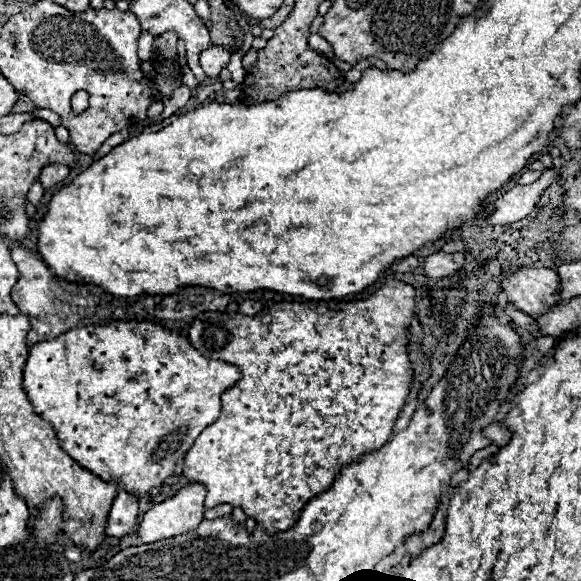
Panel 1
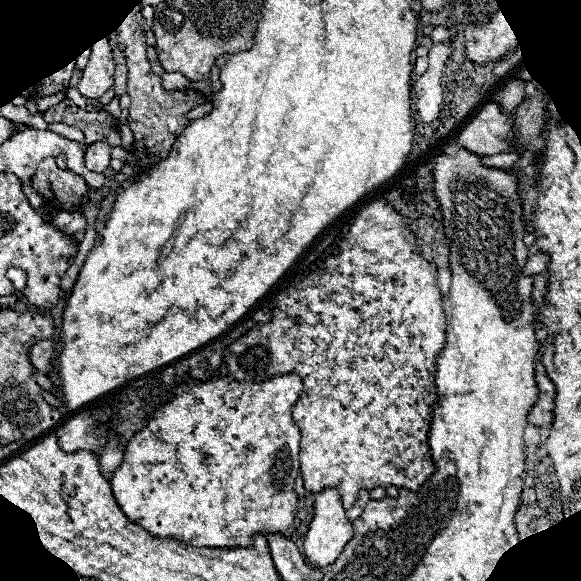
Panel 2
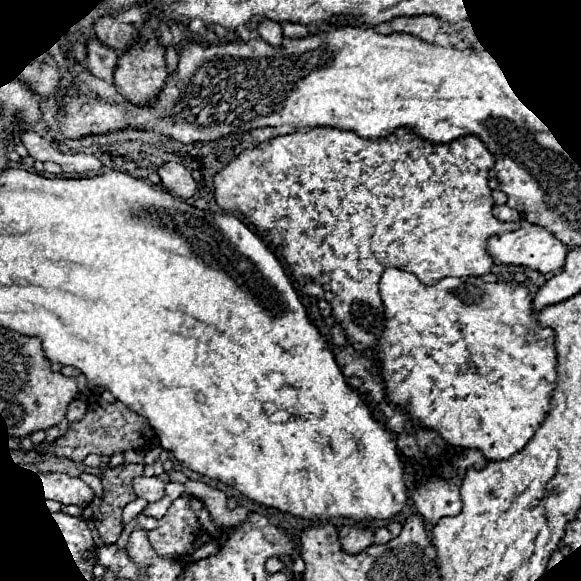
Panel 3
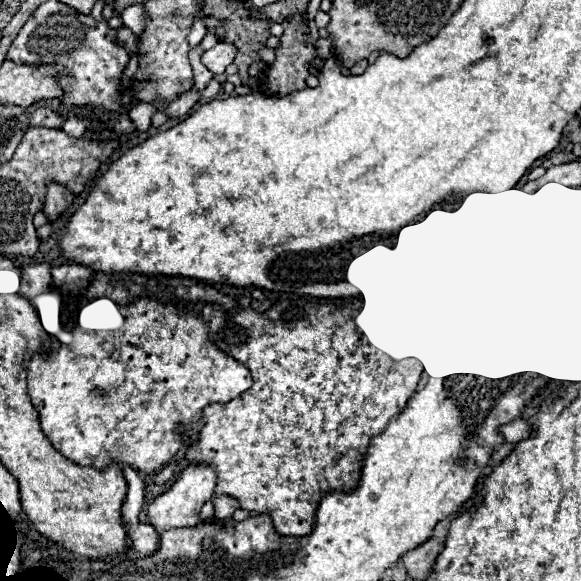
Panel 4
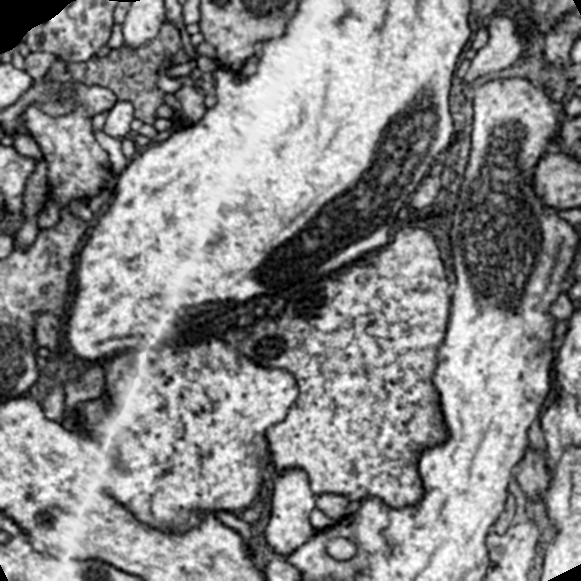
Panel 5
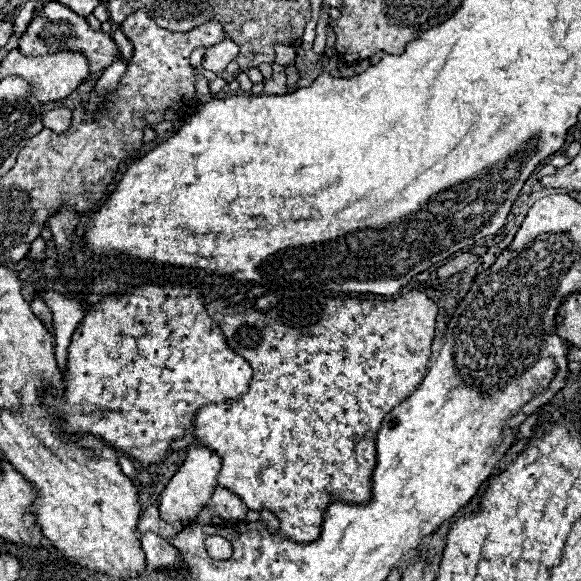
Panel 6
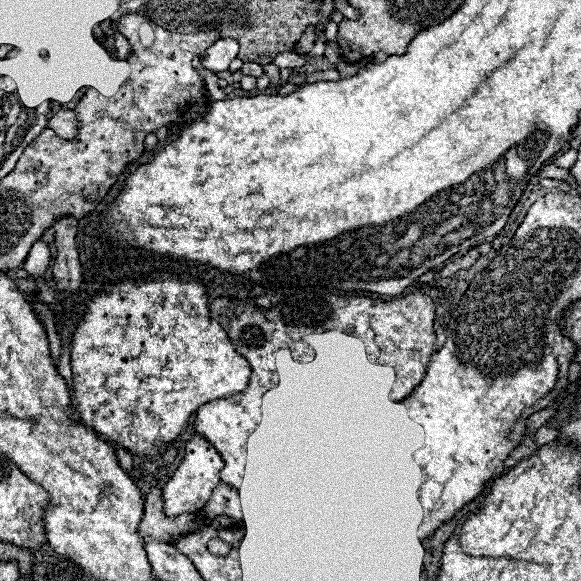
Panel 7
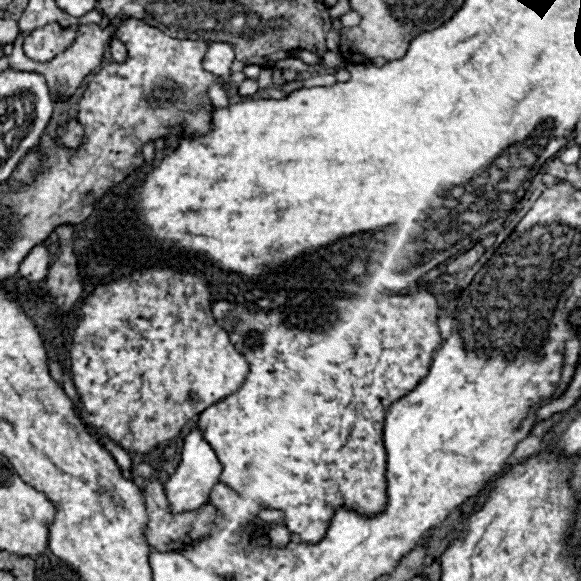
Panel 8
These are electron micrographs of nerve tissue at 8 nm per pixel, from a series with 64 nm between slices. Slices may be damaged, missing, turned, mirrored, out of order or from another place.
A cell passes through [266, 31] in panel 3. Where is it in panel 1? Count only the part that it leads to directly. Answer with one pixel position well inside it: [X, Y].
[498, 434]

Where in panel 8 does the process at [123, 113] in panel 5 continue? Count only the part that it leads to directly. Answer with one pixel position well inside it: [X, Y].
[219, 60]

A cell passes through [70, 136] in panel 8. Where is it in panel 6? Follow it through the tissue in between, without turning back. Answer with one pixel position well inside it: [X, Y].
[59, 121]

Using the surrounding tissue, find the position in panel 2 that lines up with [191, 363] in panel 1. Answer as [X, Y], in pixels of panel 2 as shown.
[249, 400]

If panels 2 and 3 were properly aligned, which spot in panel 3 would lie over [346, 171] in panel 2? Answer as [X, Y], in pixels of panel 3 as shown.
[157, 246]

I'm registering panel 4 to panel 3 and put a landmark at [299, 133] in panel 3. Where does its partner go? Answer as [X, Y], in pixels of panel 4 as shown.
[411, 393]

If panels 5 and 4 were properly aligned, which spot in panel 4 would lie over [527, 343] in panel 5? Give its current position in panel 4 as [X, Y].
[473, 447]

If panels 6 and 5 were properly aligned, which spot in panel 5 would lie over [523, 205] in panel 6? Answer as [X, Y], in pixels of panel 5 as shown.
[463, 104]

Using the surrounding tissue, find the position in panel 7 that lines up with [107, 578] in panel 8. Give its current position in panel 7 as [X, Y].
[109, 574]

